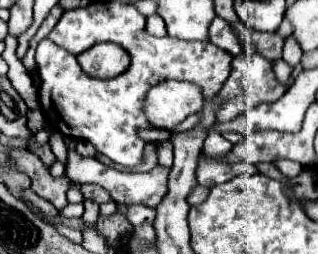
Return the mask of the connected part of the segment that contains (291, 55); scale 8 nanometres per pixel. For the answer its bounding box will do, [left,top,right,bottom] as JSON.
[282,38,302,68]

